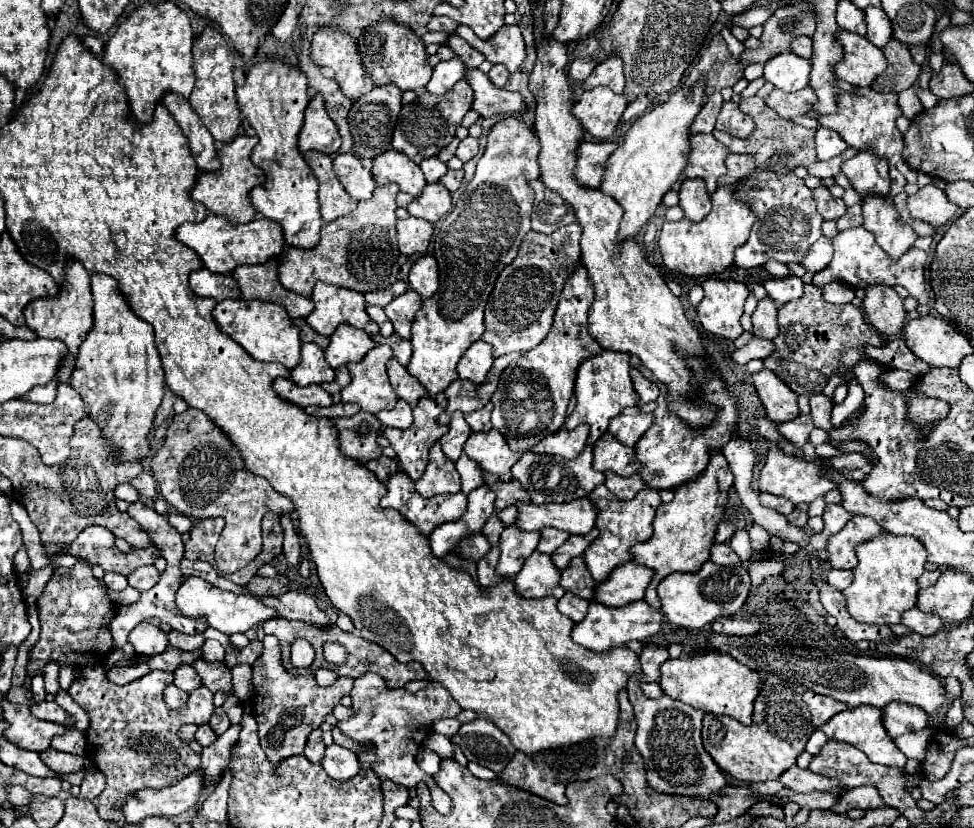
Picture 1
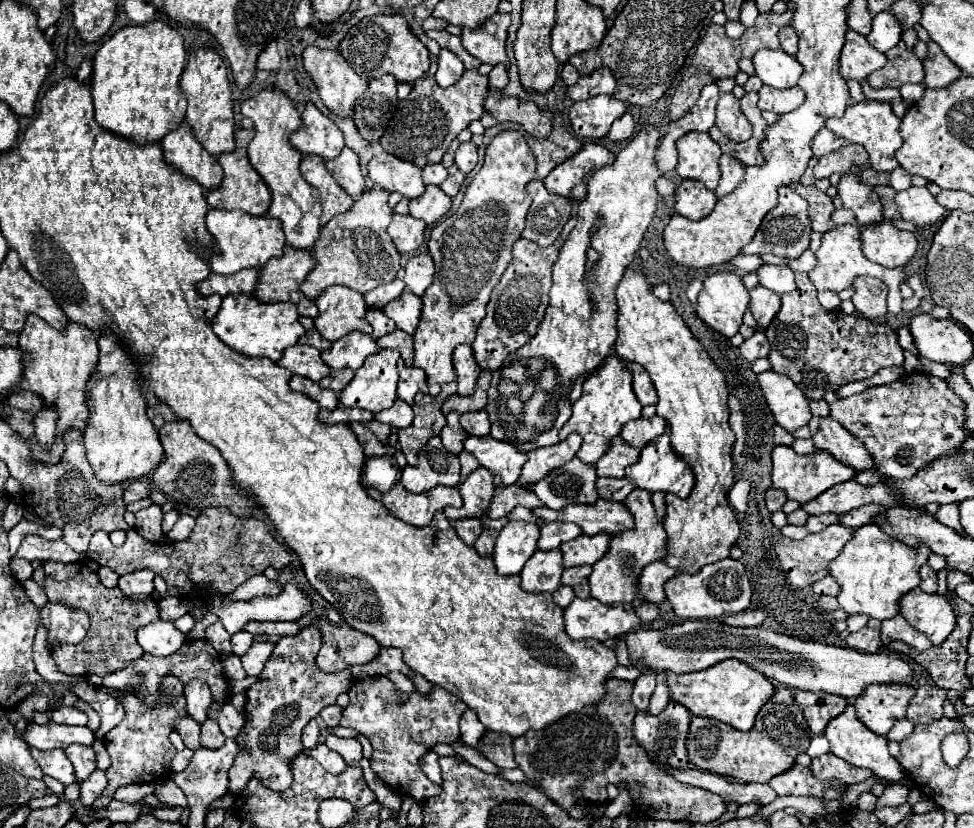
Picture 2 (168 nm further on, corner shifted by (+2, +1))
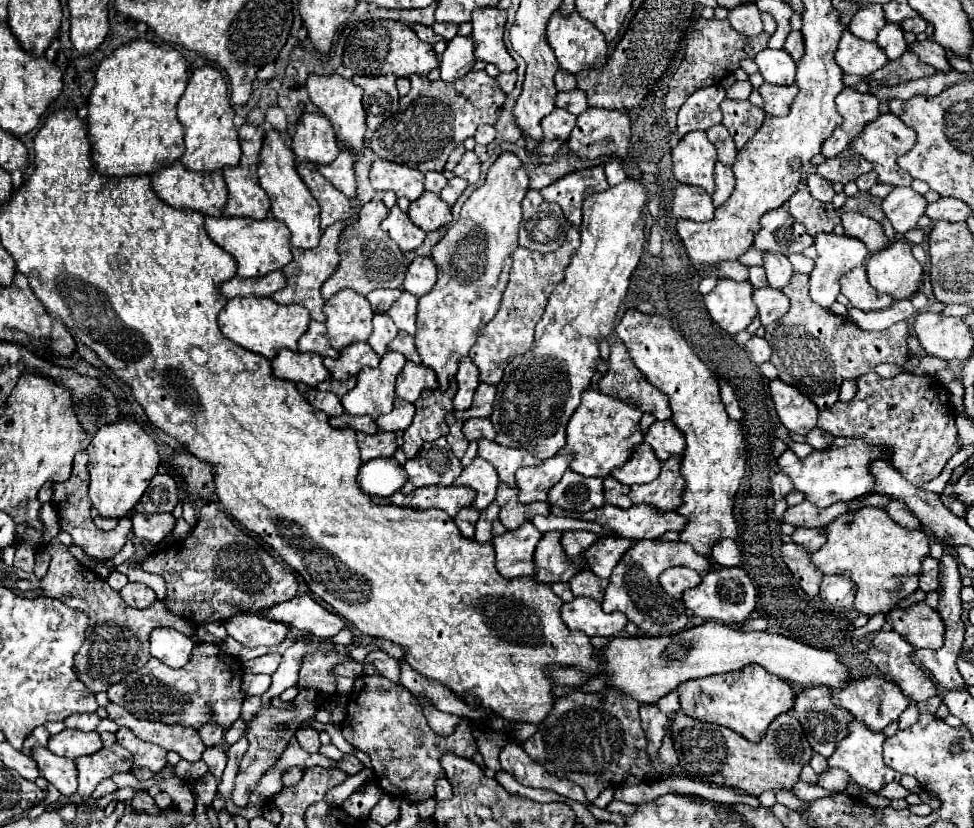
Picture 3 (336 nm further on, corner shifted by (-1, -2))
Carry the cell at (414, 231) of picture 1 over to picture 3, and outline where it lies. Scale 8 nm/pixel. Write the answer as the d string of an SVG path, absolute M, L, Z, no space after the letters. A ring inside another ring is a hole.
M398 206L390 208L388 218L382 222L382 230L400 246L402 252L416 250L426 238L426 232L420 232L420 228L416 228L410 222L408 214L402 212Z

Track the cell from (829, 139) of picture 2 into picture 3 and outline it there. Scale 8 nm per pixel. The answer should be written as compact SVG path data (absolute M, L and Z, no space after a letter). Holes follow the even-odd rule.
M852 88L842 90L836 96L836 110L844 118L840 128L834 130L834 134L826 140L822 146L822 154L826 158L838 156L842 150L850 146L850 142L858 136L858 132L864 130L864 124L868 124L880 115L878 100L867 93L856 92Z

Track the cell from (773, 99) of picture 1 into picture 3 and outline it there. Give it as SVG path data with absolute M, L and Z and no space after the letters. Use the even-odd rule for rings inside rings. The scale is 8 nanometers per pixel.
M764 82L758 88L762 100L764 100L764 110L770 116L786 116L790 110L790 104L794 100L794 96L798 94L798 86L790 84L790 86L776 86L776 84L768 84Z

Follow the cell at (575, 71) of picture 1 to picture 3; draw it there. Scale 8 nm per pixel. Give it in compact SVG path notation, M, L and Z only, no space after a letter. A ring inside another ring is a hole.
M558 70L556 76L554 76L554 84L556 84L556 90L558 90L558 92L570 92L570 90L576 88L576 78L574 78L574 74L570 74L570 72Z

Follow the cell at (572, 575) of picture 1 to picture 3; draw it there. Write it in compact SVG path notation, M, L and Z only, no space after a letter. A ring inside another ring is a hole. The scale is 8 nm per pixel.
M584 570L584 572L578 572L570 578L570 588L574 592L574 596L588 596L592 600L602 600L604 598L604 590L608 586L608 580L604 578L598 578L594 572L590 570Z

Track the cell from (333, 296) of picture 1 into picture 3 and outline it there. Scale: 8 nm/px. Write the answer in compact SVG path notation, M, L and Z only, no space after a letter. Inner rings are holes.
M342 290L332 296L326 306L328 340L334 350L344 350L354 342L366 342L372 334L370 302L354 290Z

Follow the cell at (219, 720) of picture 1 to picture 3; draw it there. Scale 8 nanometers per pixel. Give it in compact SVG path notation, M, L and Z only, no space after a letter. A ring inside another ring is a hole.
M206 748L202 760L208 764L208 768L214 774L216 782L220 782L222 780L222 772L226 768L226 752L224 752L224 748Z

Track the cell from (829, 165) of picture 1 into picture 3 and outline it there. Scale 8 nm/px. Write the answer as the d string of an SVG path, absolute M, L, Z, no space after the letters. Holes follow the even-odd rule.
M846 148L836 158L830 158L824 164L820 164L816 172L830 182L848 184L848 182L854 182L860 174L866 174L870 170L872 170L872 164L866 158L856 154L852 148Z

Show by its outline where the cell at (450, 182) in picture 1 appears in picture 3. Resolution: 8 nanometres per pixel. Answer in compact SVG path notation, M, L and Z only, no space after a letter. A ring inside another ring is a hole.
M452 178L452 180L448 180L448 184L446 184L446 188L440 192L440 198L446 202L446 204L454 204L458 198L460 198L460 194L466 190L466 180L462 180L462 178Z

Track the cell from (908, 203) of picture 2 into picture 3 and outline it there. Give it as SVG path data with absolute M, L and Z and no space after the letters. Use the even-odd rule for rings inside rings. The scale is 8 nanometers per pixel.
M894 188L882 202L884 216L892 222L898 234L918 226L918 218L926 210L926 198L912 188Z

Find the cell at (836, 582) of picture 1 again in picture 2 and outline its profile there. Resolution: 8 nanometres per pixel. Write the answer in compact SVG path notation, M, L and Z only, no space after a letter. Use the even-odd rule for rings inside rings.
M827 575L825 579L821 579L821 581L817 581L817 583L813 585L813 591L819 593L819 595L837 595L839 585L835 583L835 579L833 579L831 575Z

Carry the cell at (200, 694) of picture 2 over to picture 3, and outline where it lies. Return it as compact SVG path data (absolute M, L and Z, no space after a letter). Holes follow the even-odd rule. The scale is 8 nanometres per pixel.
M206 724L200 728L200 738L204 740L206 746L216 746L220 744L220 734L224 734L222 728L218 728L216 724Z

